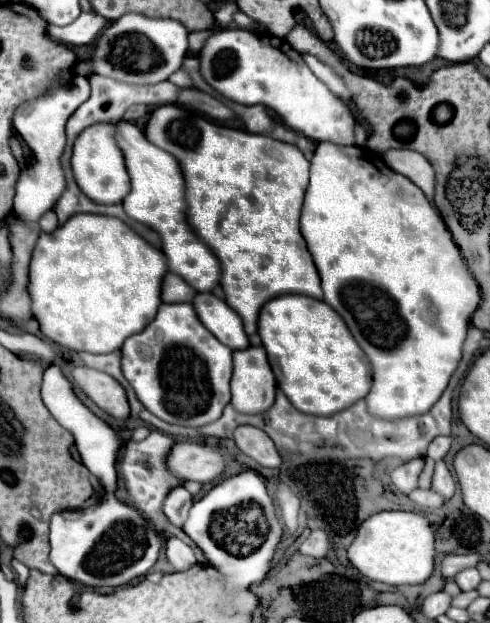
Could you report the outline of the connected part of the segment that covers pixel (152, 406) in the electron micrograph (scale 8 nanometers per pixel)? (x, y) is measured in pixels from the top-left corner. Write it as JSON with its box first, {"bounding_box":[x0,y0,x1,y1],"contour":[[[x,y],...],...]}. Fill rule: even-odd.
{"bounding_box":[121,303,231,427],"contour":[[[163,303],[155,319],[137,335],[125,339],[121,347],[121,371],[129,385],[135,389],[137,399],[145,405],[147,411],[159,419],[183,425],[183,427],[203,427],[221,417],[225,405],[229,403],[229,381],[231,381],[231,349],[225,347],[213,333],[209,333],[203,323],[197,319],[191,303]]]}

